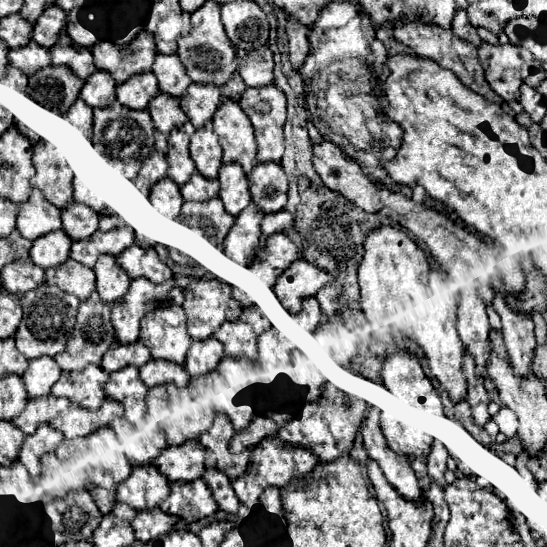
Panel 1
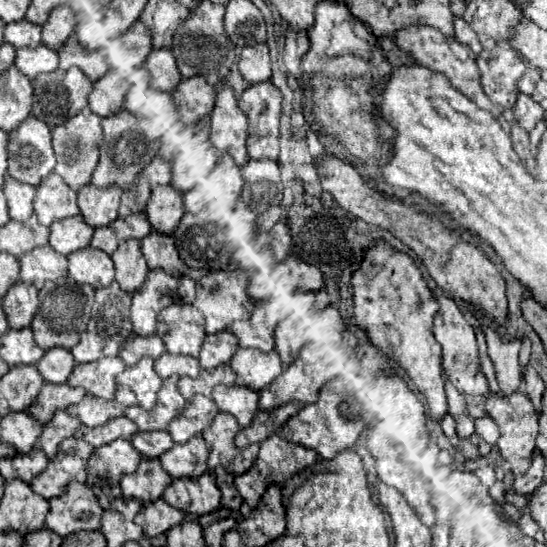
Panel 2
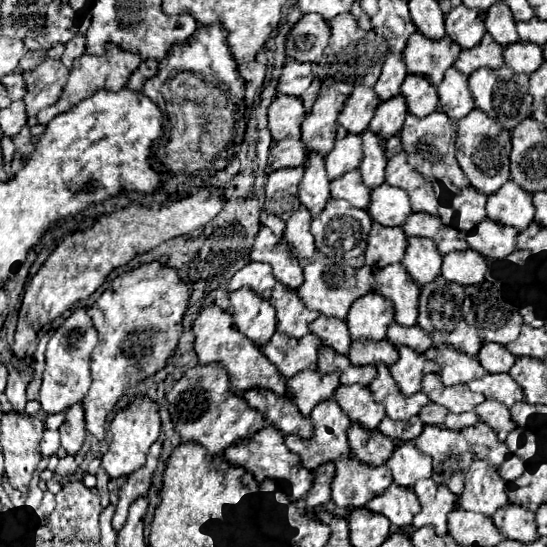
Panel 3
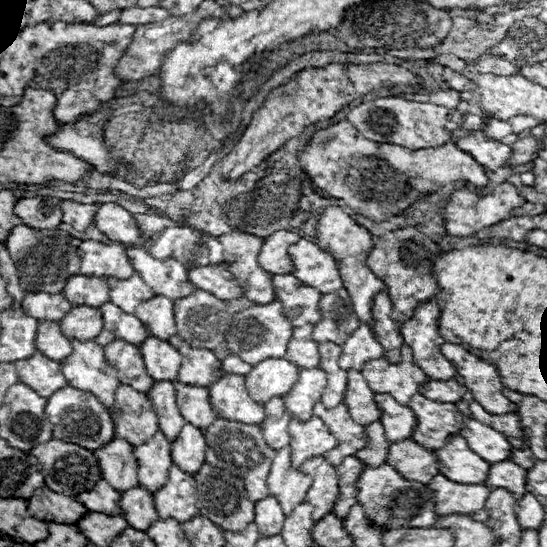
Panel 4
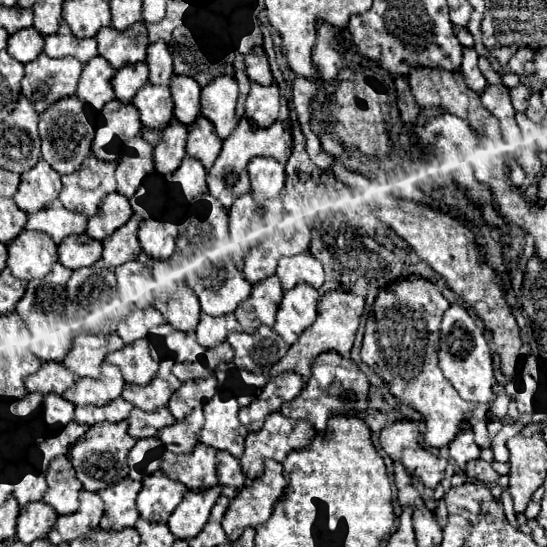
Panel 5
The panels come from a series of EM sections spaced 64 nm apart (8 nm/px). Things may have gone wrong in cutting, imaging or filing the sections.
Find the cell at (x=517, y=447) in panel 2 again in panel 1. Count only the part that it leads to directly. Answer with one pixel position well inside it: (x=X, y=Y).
(x=528, y=399)

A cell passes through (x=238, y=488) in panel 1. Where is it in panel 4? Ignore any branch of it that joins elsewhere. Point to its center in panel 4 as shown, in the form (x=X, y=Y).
(x=421, y=334)

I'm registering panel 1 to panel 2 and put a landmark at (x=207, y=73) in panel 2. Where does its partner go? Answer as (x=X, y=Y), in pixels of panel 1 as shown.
(x=211, y=75)

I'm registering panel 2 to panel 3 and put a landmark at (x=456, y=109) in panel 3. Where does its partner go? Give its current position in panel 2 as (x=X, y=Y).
(x=105, y=106)

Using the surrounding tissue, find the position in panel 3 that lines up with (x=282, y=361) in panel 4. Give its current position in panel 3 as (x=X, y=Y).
(x=351, y=315)

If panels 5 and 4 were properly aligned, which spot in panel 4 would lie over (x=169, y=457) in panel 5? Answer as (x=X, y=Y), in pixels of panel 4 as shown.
(x=413, y=439)

